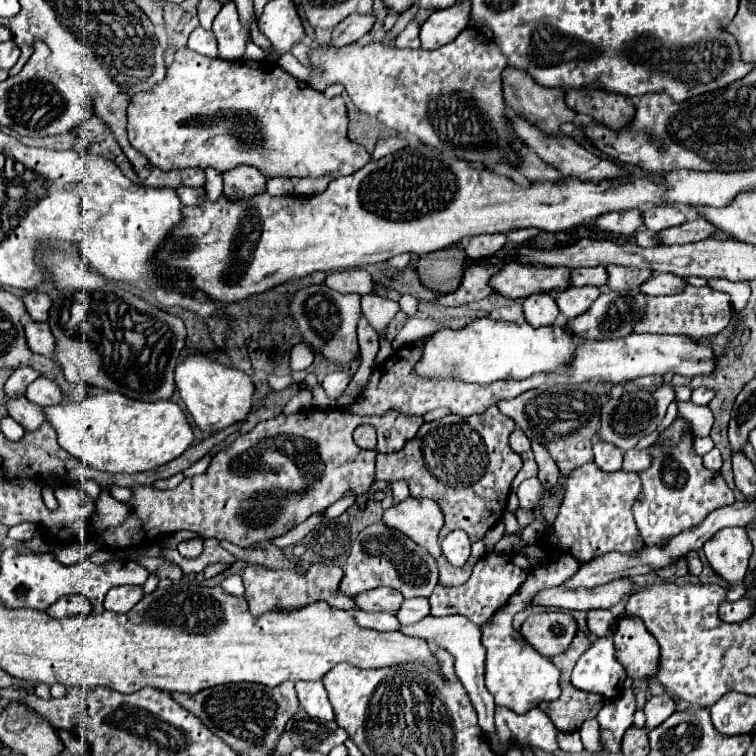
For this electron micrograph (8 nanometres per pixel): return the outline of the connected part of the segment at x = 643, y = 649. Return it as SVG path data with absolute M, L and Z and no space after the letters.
M621 616L615 630L613 640L617 648L617 660L627 670L631 680L647 680L657 676L659 672L659 648L655 636L649 634L645 624L637 620L637 616Z

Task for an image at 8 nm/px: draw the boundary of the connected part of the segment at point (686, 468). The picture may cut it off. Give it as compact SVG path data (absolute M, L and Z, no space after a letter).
M687 434L679 442L673 452L665 452L665 456L657 456L651 468L639 472L643 482L643 492L633 506L635 522L641 532L643 542L665 546L677 534L699 526L707 514L717 510L719 506L735 502L733 490L725 484L721 472L707 470L701 462L701 456L693 452L693 436Z

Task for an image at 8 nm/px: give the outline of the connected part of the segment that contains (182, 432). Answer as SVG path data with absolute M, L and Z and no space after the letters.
M117 392L89 396L75 404L45 408L47 420L59 434L59 444L81 464L101 472L135 474L159 468L181 456L193 442L193 430L183 408L173 400L143 402Z

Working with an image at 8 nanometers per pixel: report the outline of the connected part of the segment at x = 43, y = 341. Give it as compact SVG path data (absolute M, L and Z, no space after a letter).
M29 322L25 326L25 336L27 336L27 346L31 348L31 352L47 356L47 358L55 356L57 344L55 344L55 338L53 338L47 322L41 322L41 324Z

